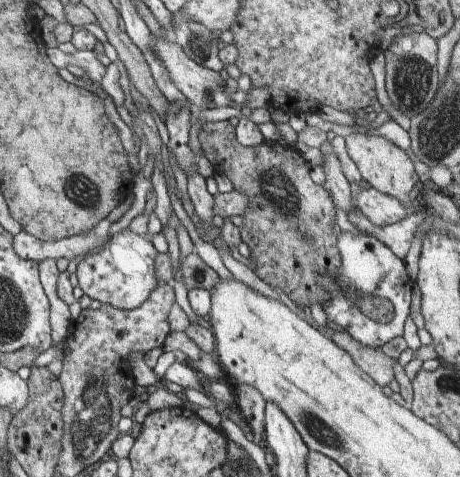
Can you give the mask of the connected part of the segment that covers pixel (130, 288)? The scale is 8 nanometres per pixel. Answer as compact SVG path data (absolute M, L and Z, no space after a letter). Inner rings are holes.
M127 227L108 239L98 253L80 261L76 273L80 289L102 304L121 310L136 309L160 285L154 267L156 256L157 251L152 242Z

